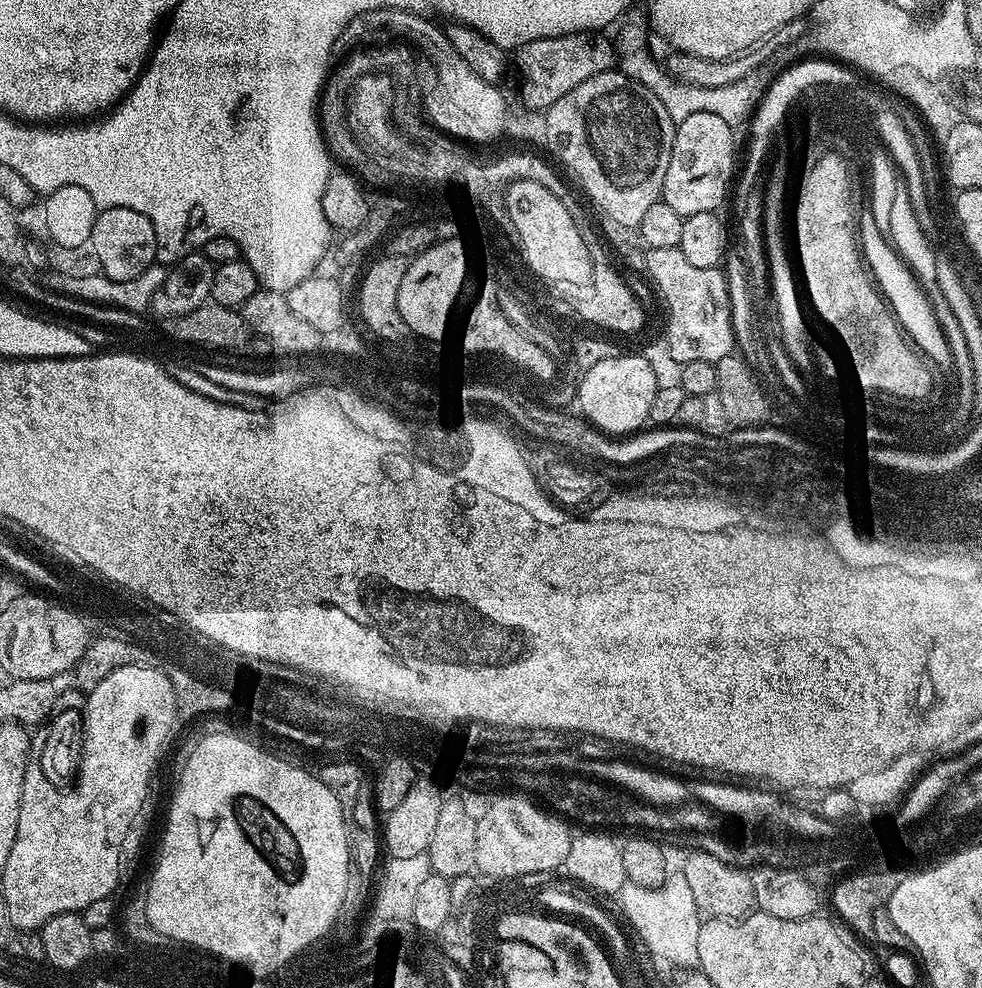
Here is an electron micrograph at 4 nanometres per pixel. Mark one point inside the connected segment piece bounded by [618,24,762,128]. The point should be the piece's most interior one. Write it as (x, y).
(734, 103)

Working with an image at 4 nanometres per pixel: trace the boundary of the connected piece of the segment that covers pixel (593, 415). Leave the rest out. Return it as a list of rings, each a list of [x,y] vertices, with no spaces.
[[[631,354],[624,358],[606,358],[597,365],[590,366],[581,375],[583,383],[583,409],[589,414],[588,422],[595,428],[603,424],[632,424],[634,434],[641,431],[636,422],[649,423],[651,404],[658,391],[658,378],[654,375],[651,365],[643,360],[635,359]]]

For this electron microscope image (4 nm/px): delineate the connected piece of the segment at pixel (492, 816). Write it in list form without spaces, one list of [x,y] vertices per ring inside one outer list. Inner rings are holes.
[[[476,796],[476,808],[488,808],[488,810],[486,810],[486,816],[484,816],[484,820],[482,820],[482,828],[480,828],[480,850],[482,850],[482,852],[478,850],[480,856],[478,856],[475,861],[476,866],[487,864],[487,860],[500,860],[499,863],[502,864],[502,866],[498,866],[498,870],[494,868],[493,873],[481,873],[478,875],[480,878],[486,876],[487,884],[488,876],[490,876],[490,884],[492,884],[496,878],[496,872],[498,872],[498,876],[501,874],[520,874],[523,878],[528,878],[530,874],[550,872],[556,868],[561,869],[565,865],[573,839],[566,838],[566,834],[564,834],[564,828],[567,823],[563,819],[558,820],[554,816],[548,816],[529,800],[531,799],[523,796],[517,796],[515,800],[509,797],[480,798],[480,796]]]

